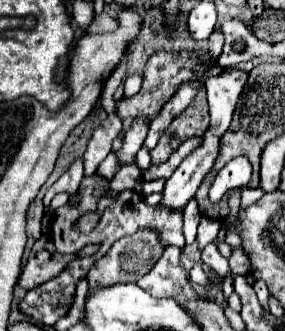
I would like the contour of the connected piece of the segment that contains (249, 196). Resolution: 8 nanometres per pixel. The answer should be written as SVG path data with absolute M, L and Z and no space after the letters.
M243 189L241 191L241 209L239 209L239 215L237 215L237 219L235 219L235 225L239 225L239 217L241 217L241 211L245 209L245 207L249 207L249 205L253 205L259 197L263 195L263 189Z

